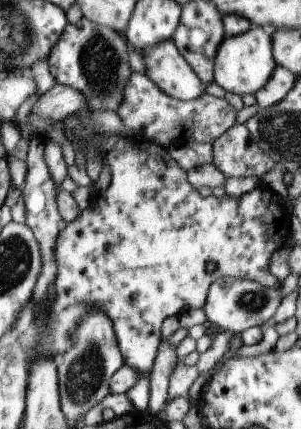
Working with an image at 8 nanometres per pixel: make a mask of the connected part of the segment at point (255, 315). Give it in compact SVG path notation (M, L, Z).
M224 276L212 283L202 309L206 314L206 325L212 331L221 330L241 334L245 329L261 326L272 320L281 300L280 290L262 286L254 280Z

